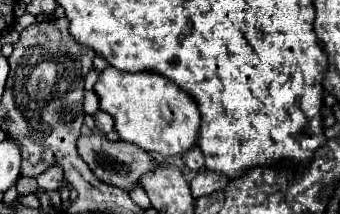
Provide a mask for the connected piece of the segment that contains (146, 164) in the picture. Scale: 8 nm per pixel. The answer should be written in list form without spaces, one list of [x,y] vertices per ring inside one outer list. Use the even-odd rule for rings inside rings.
[[[92,133],[90,137],[80,137],[78,153],[102,183],[120,187],[128,193],[140,183],[140,177],[144,173],[150,173],[150,169],[158,167],[158,161],[154,157],[150,157],[144,149],[140,149],[132,143],[126,143],[126,141],[108,141],[104,135],[98,135],[98,133]]]

